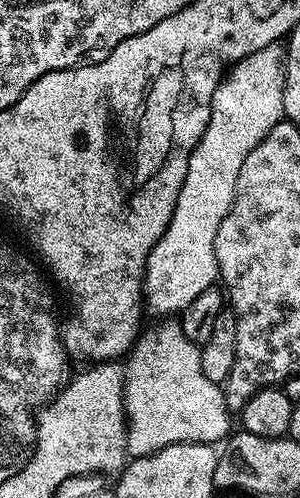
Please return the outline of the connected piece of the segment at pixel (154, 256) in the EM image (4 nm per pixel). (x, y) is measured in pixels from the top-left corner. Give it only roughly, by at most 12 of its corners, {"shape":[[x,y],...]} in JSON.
{"shape":[[284,48],[213,93],[175,212],[147,258],[145,307],[216,286],[237,173],[284,118]]}

